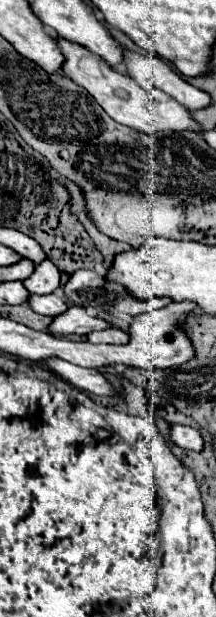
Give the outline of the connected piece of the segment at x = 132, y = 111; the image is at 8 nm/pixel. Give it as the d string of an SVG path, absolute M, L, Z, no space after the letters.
M56 37L58 47L64 55L64 63L62 63L62 71L78 85L82 85L100 105L102 109L118 123L128 125L132 129L144 131L144 133L158 133L162 129L170 129L170 131L184 131L184 129L194 129L200 131L198 125L194 123L194 119L190 117L188 109L184 109L176 99L172 99L170 95L158 91L158 89L142 89L130 75L124 75L120 71L114 71L114 67L110 67L104 59L98 59L98 55L94 55L92 51L86 51L86 47L78 45L78 43L70 43L62 37Z

